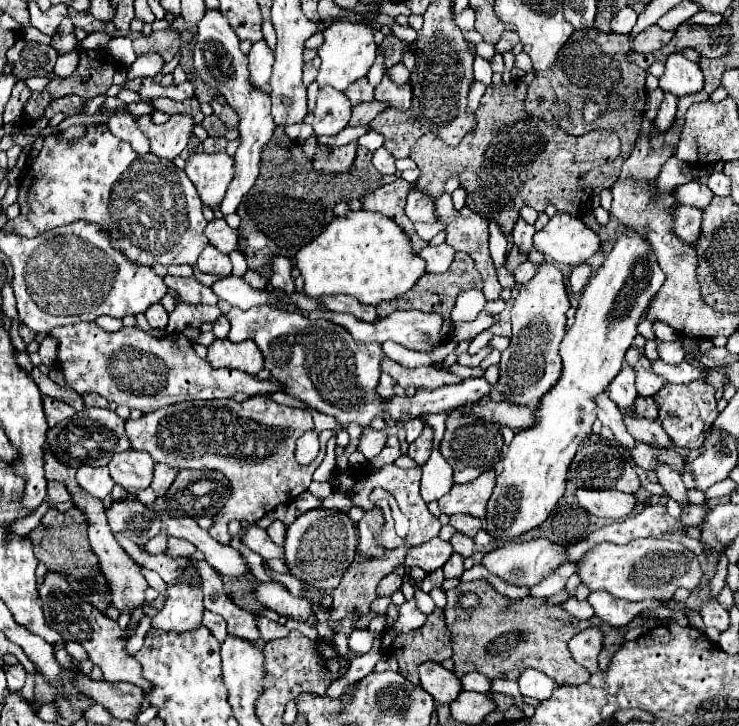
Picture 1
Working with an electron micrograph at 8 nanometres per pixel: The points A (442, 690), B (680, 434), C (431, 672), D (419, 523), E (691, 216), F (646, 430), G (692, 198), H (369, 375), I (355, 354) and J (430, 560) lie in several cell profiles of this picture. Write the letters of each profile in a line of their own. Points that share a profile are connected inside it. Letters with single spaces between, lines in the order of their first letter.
A C
B
D
E
F
G
H I
J

